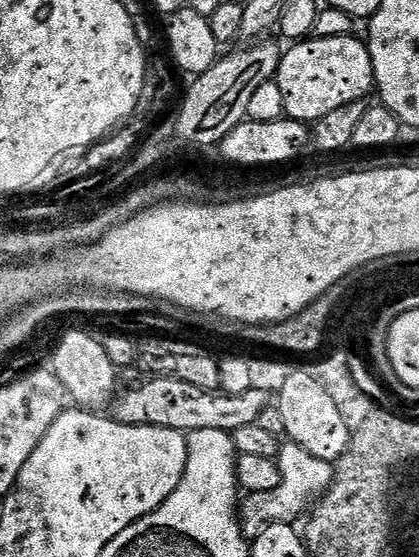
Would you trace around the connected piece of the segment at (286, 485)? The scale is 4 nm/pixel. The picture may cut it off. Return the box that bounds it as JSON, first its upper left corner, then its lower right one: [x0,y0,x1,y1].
[238,444,333,539]

